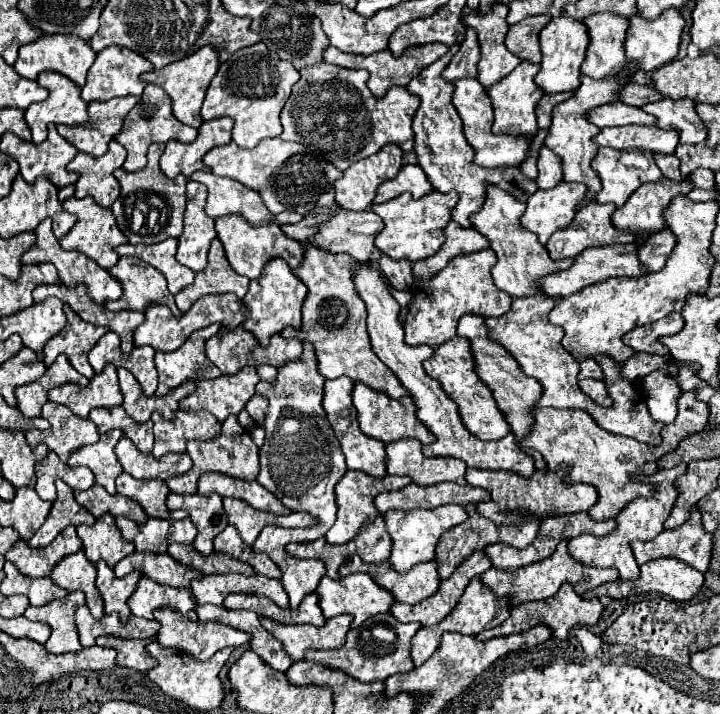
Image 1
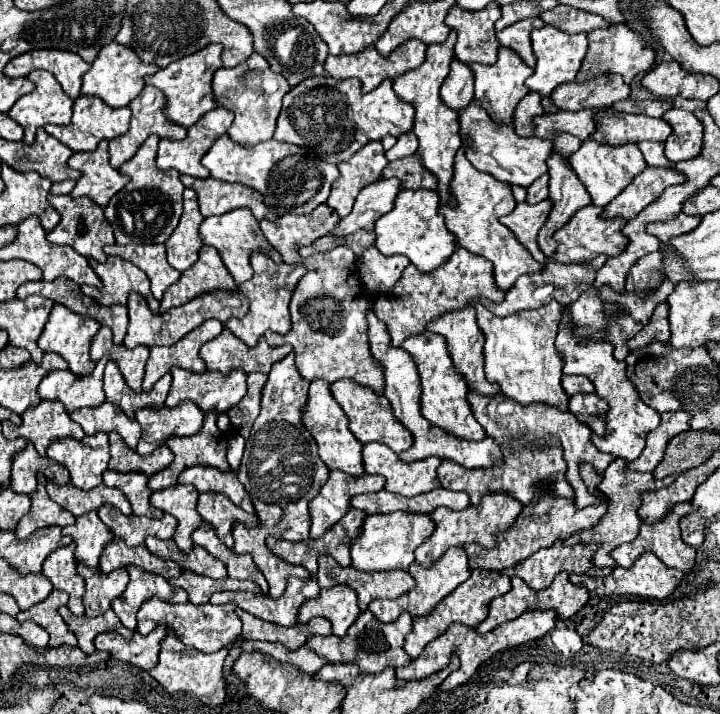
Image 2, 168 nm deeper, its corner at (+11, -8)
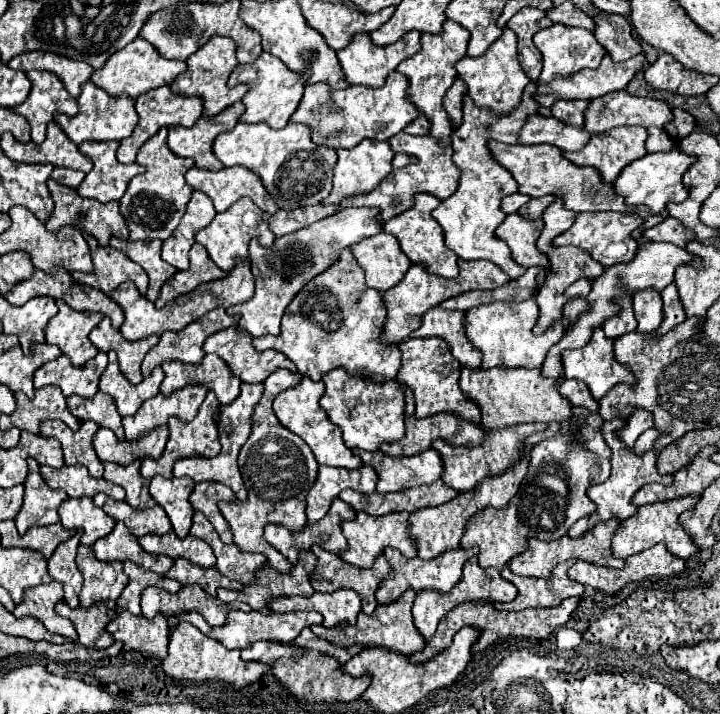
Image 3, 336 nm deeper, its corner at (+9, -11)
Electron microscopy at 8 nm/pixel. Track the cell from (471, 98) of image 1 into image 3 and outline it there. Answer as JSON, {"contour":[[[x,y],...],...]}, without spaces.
{"contour":[[[488,141],[490,155],[506,167],[512,177],[518,183],[518,191],[526,193],[530,197],[544,197],[548,193],[558,195],[564,199],[564,205],[568,209],[574,209],[578,213],[584,211],[628,211],[628,207],[614,195],[612,183],[602,183],[598,179],[598,171],[590,171],[590,167],[574,167],[564,153],[554,145],[504,145],[496,141]]]}

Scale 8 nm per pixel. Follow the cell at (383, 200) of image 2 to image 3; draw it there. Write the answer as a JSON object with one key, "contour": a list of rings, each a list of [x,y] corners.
{"contour":[[[348,207],[306,229],[300,229],[286,237],[278,237],[276,243],[272,243],[272,247],[260,247],[252,239],[248,249],[250,249],[250,269],[256,281],[256,293],[254,299],[250,299],[250,303],[242,303],[242,307],[232,309],[232,315],[236,315],[238,319],[236,329],[240,333],[250,333],[252,337],[260,337],[266,333],[280,335],[280,321],[284,309],[290,305],[296,293],[312,277],[328,269],[338,259],[344,247],[360,243],[362,239],[380,233],[382,223],[378,221],[378,215],[380,209],[376,207]]]}

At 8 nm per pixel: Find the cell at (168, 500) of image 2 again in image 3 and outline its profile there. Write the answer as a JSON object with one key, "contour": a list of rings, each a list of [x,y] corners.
{"contour":[[[154,477],[150,481],[150,495],[166,511],[166,515],[170,517],[172,529],[180,539],[184,539],[192,527],[194,509],[188,501],[192,489],[194,489],[192,479]]]}

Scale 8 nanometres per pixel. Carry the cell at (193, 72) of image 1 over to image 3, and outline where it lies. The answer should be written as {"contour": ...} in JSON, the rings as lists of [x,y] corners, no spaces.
{"contour":[[[216,35],[198,53],[190,55],[186,59],[186,65],[188,65],[188,69],[184,73],[180,73],[168,87],[170,87],[170,91],[174,95],[180,95],[180,97],[200,97],[204,101],[204,105],[202,105],[202,117],[214,117],[214,115],[218,115],[220,111],[224,111],[232,103],[240,101],[242,95],[248,89],[244,85],[236,85],[236,89],[230,89],[226,85],[228,75],[238,65],[238,61],[236,61],[236,45],[228,37],[218,37]]]}

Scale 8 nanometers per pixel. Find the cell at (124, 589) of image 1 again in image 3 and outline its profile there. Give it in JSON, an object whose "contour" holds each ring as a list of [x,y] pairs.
{"contour":[[[78,547],[76,563],[84,575],[80,605],[86,609],[100,601],[116,601],[128,583],[120,561],[102,563],[94,557],[94,551],[90,547]]]}

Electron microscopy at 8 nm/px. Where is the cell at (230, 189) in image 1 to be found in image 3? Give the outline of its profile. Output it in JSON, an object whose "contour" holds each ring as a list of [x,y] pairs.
{"contour":[[[192,167],[186,171],[186,183],[206,193],[218,213],[224,213],[242,197],[250,197],[268,215],[278,209],[270,195],[266,195],[266,189],[262,189],[262,183],[258,183],[258,177],[244,167],[226,167],[220,171],[198,171],[198,167]]]}

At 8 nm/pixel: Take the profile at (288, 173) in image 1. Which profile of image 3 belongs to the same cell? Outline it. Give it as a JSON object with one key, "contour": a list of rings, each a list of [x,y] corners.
{"contour":[[[238,123],[232,131],[216,137],[214,155],[224,167],[242,165],[256,173],[276,201],[278,209],[294,211],[302,205],[318,205],[330,195],[332,189],[336,151],[314,145],[306,125],[286,125],[284,129],[274,131],[266,123]]]}

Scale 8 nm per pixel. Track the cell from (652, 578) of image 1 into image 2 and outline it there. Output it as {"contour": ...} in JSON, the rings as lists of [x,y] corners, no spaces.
{"contour":[[[644,552],[640,554],[634,564],[630,568],[622,568],[616,566],[614,572],[610,576],[604,578],[590,578],[590,576],[578,576],[578,574],[570,574],[568,580],[572,580],[572,584],[582,584],[586,586],[590,592],[596,592],[598,596],[642,596],[642,598],[654,598],[654,600],[664,600],[668,598],[674,588],[678,586],[678,582],[682,580],[682,572],[668,568],[656,554],[652,552]]]}

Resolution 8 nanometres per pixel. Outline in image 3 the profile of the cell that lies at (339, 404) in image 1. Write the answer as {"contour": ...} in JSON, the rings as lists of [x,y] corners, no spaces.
{"contour":[[[302,377],[302,383],[296,389],[288,389],[288,391],[284,391],[276,397],[274,413],[284,423],[284,427],[294,431],[296,435],[300,435],[308,443],[308,447],[312,449],[312,453],[316,455],[320,465],[342,467],[342,469],[360,469],[362,463],[354,455],[354,451],[346,447],[346,443],[342,439],[342,431],[338,429],[338,425],[334,425],[330,421],[326,411],[320,407],[322,393],[324,393],[324,383],[322,381]]]}

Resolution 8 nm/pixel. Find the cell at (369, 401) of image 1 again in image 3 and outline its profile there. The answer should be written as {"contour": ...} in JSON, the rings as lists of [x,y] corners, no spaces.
{"contour":[[[342,369],[328,371],[322,377],[326,393],[320,399],[320,405],[330,415],[332,423],[342,429],[344,443],[350,449],[378,451],[384,443],[394,443],[404,439],[404,395],[398,381],[392,383],[372,383],[360,377],[352,377]]]}

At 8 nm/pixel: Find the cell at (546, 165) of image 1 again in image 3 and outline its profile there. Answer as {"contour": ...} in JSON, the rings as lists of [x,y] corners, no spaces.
{"contour":[[[544,195],[544,197],[538,197],[538,199],[530,199],[526,205],[520,207],[520,213],[524,213],[528,219],[540,217],[552,201],[554,201],[554,195]]]}

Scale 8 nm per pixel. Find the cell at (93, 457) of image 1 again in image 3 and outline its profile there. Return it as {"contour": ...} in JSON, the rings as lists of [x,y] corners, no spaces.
{"contour":[[[46,421],[46,423],[42,423],[40,435],[42,437],[54,437],[60,441],[66,465],[78,465],[80,463],[80,465],[88,467],[90,475],[94,475],[96,479],[102,479],[104,465],[94,451],[94,435],[98,429],[100,427],[96,423],[86,421],[74,433],[62,421]]]}

